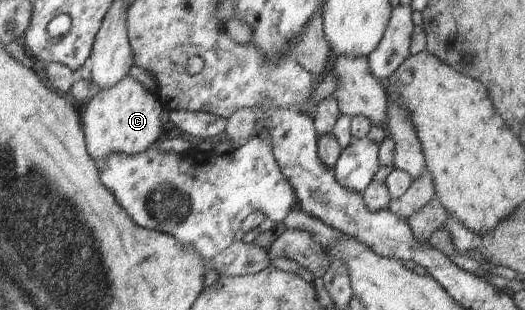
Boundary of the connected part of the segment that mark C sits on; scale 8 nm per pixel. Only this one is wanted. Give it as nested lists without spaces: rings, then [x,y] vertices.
[[[130,74],[121,81],[98,93],[89,101],[82,116],[83,131],[89,155],[95,163],[104,160],[110,153],[135,155],[151,147],[163,138],[161,102],[155,94],[147,91]]]

